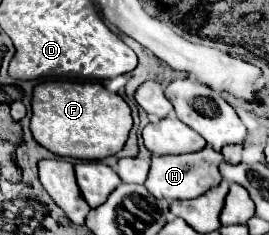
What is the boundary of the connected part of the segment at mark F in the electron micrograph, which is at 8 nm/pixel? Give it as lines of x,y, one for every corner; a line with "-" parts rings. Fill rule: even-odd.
47,80
33,88
33,138
47,150
63,158
103,160
117,154
133,126
131,108
119,96
109,92
99,82

